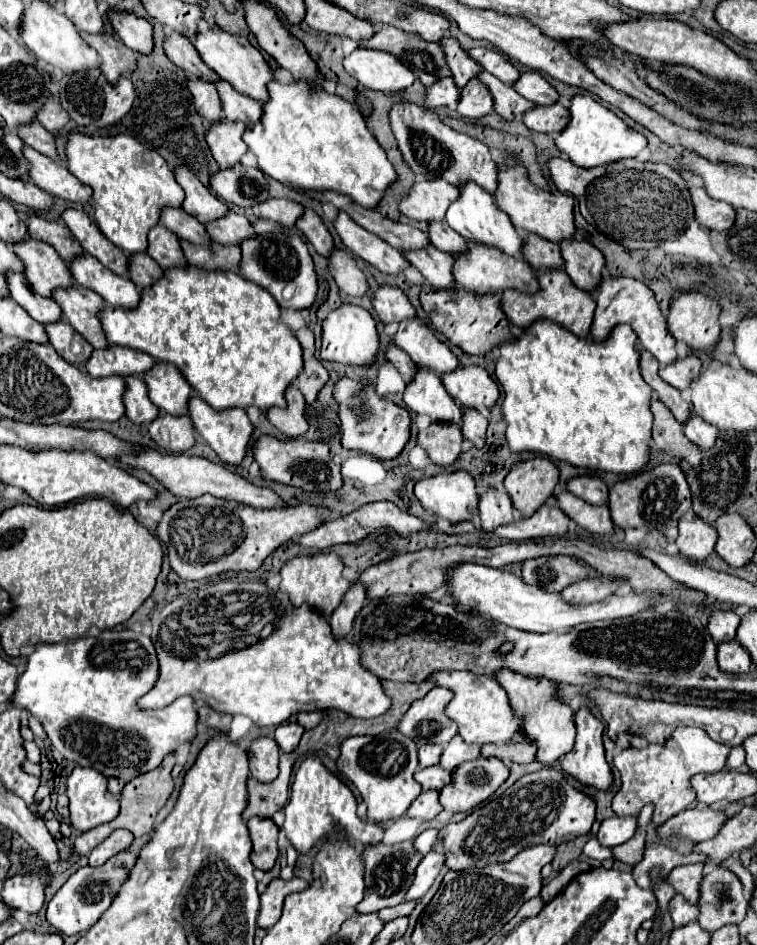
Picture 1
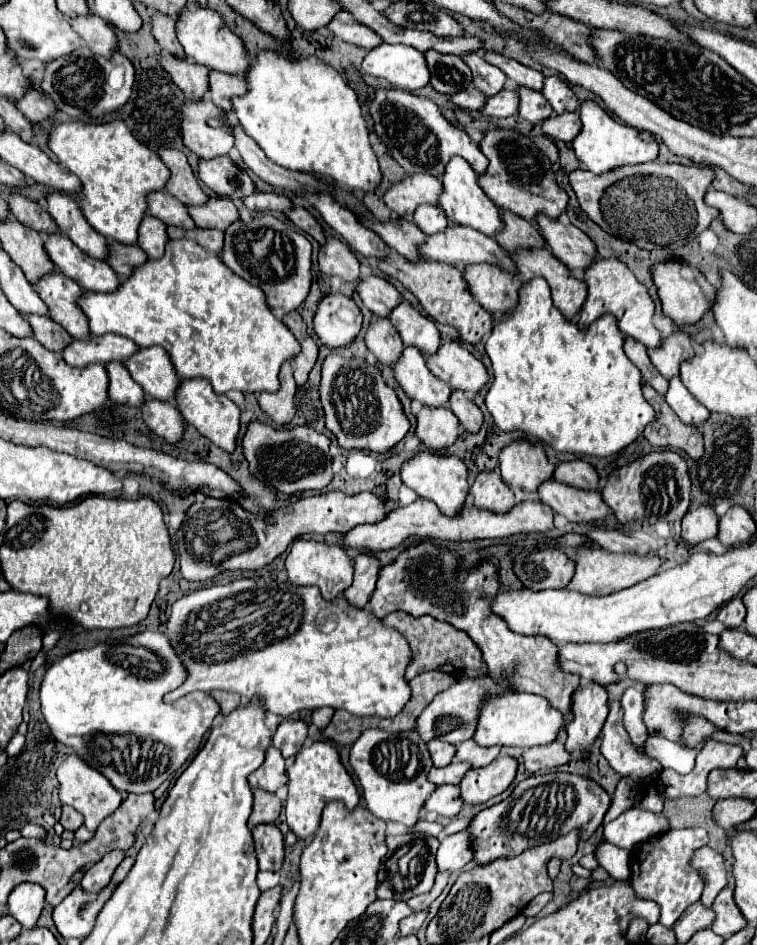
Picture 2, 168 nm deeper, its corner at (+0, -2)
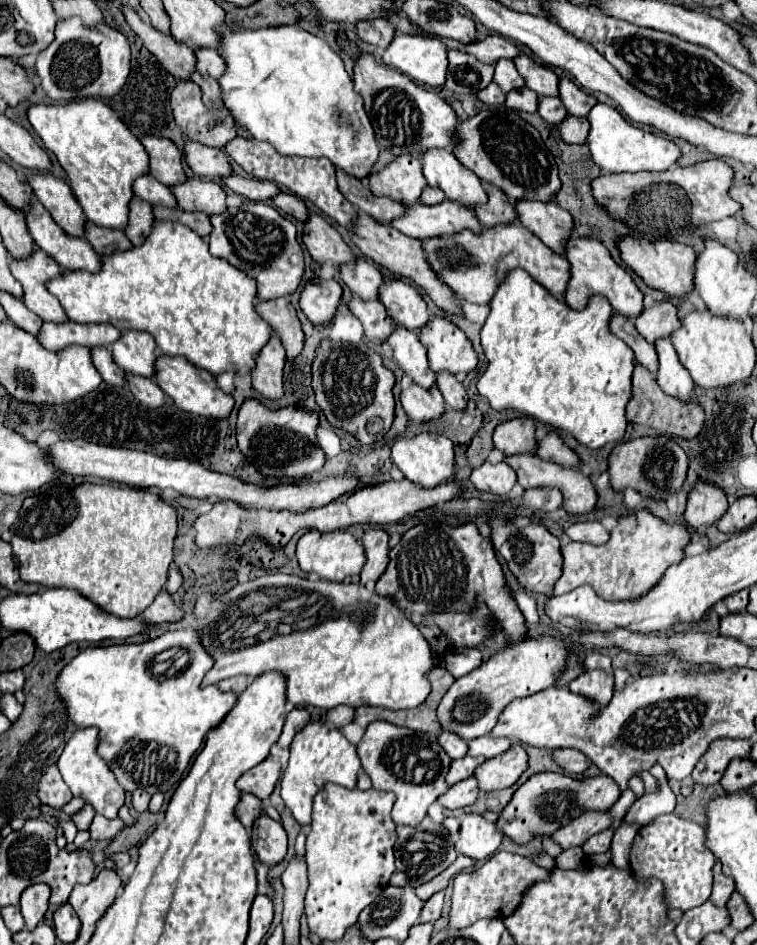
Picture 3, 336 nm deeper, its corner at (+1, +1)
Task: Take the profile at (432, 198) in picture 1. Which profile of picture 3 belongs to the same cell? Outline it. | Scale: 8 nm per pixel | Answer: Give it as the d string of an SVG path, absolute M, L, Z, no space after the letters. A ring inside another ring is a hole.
M400 155L380 173L370 175L370 191L374 195L394 197L394 201L402 201L402 205L414 205L424 189L422 163L410 155Z

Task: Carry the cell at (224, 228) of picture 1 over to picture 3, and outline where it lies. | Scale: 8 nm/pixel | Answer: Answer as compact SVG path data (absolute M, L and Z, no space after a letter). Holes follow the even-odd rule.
M188 179L182 185L172 187L178 199L178 207L184 211L202 211L206 215L218 215L226 211L226 193L214 181Z

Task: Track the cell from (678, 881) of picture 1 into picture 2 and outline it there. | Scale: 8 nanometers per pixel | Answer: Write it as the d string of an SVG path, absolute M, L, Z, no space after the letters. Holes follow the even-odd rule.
M701 848L695 852L695 868L705 876L705 890L701 896L701 902L705 906L711 906L717 894L727 886L727 870L725 870L725 860L719 852L711 848Z

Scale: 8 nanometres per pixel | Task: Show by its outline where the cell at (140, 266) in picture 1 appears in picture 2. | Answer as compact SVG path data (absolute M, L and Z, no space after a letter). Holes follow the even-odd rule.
M109 242L107 264L123 278L127 278L135 266L141 266L147 260L147 254L137 244Z

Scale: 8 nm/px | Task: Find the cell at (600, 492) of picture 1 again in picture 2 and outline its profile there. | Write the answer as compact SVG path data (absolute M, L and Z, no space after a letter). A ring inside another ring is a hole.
M585 460L559 462L555 466L553 478L557 482L571 484L571 486L577 486L577 488L583 488L583 490L595 490L597 482L599 482L599 476L597 476L595 468Z

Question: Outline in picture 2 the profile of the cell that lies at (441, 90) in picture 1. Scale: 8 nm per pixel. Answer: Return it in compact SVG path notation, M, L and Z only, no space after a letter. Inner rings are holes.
M467 88L465 92L459 92L453 96L453 102L465 110L479 110L485 106L487 96L483 92L479 92L477 88Z

